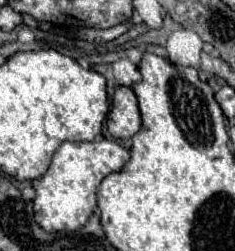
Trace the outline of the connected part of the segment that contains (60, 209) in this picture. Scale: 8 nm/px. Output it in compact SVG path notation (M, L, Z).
M109 139L89 141L89 143L65 141L55 151L47 173L33 183L33 189L37 193L33 199L35 221L41 225L41 229L49 233L81 229L95 211L97 187L103 181L103 177L121 171L121 167L127 161L129 161L129 151Z

